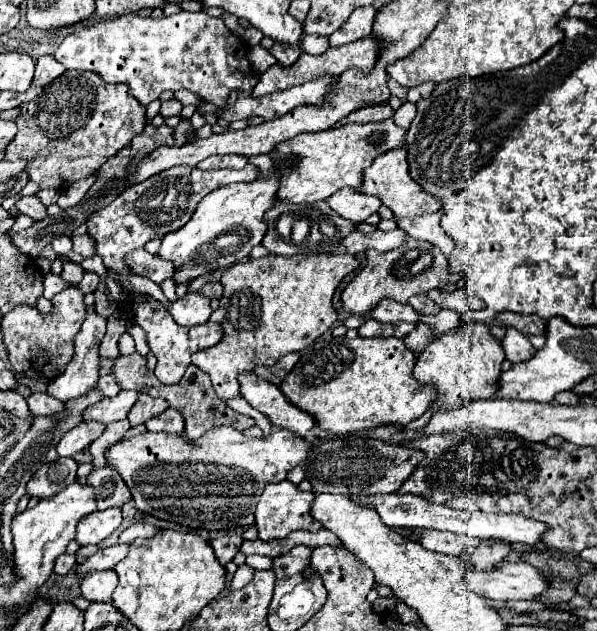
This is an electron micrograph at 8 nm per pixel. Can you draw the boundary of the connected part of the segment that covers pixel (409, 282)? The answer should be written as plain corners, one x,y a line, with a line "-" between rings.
407,237
407,245
401,245
401,249
391,249
387,253
377,253
373,249
367,249
365,255
367,255
365,267
351,279
351,283
343,289
341,295
343,307
353,315
367,315
371,307
375,307
383,297
407,303
411,295
427,293
439,287
441,281
445,283
449,277
445,255
439,249
435,249
435,245
413,237

